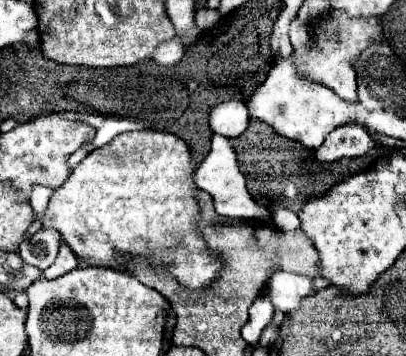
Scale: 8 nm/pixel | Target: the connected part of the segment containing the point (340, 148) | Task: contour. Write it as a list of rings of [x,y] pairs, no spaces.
[[[339,126],[333,130],[321,148],[315,152],[321,162],[335,162],[339,158],[359,158],[365,154],[377,154],[381,150],[379,142],[375,142],[363,126]]]

